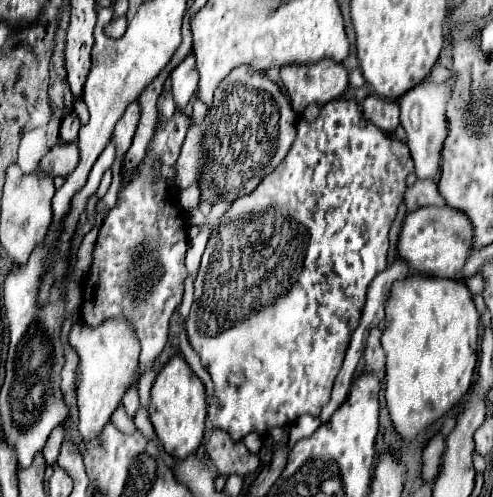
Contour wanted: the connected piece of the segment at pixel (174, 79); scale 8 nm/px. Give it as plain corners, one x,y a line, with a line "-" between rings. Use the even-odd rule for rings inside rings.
189,54
173,72
171,72
171,86
173,86
173,98
175,106
181,110
189,98
197,92
199,74
195,66
195,56

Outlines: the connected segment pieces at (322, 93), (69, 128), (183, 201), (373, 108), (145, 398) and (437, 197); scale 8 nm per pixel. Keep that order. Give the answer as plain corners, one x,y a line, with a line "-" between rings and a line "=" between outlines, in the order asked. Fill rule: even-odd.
321,60
315,66
283,66
279,76
297,116
313,102
327,104
341,98
349,86
347,70
333,60
=
69,114
67,118
63,118
61,122
61,130
59,130
59,140
63,144
71,144
77,140
77,132
79,132
79,120
75,114
=
193,182
189,188
185,190
179,190
179,204
185,212
193,210
199,206
199,198
201,198
201,190
199,190
199,184
=
367,96
363,100
363,114
369,118
369,122
387,134
393,134
399,124
399,104
379,96
=
157,362
153,364
153,368
151,370
147,370
145,372
145,376
141,376
139,378
139,382
137,382
137,390
139,390
139,398
141,398
141,406
145,408
145,410
149,410
149,406
151,406
151,398
149,398
149,390
151,390
151,384
153,384
153,380
155,380
155,376
157,376
=
417,180
405,194
405,206
407,212
413,212
425,206
445,206
445,200
437,190
435,180

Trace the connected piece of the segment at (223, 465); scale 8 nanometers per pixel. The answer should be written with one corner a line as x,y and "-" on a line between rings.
221,430
211,432
211,438
207,442
207,456
215,466
215,470
223,476
229,476
229,474
249,476
259,466
257,454
251,454
249,450
245,450
241,442
233,442

